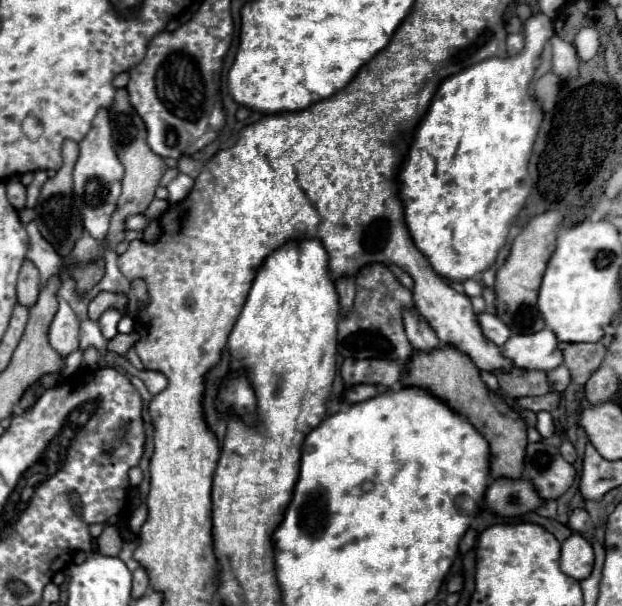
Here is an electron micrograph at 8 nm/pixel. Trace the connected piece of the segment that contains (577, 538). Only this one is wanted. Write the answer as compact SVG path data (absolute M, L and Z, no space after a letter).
M572 534L562 544L562 558L560 568L564 574L572 576L574 580L584 580L590 576L594 566L594 550L590 542L582 534Z

